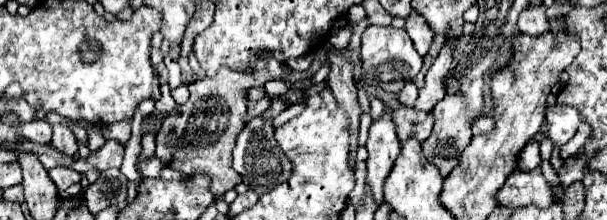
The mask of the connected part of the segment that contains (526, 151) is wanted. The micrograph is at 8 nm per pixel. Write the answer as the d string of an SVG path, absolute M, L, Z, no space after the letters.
M529 142L517 156L517 168L519 170L533 170L541 164L541 156L539 156L539 144L537 142Z

